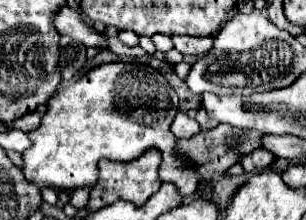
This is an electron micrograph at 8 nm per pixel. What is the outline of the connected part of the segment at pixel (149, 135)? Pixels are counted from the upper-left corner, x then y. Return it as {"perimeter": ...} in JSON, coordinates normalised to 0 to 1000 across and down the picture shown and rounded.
{"perimeter":[[[353,282],[281,327],[248,382],[157,455],[137,564],[92,609],[105,673],[78,709],[78,800],[131,855],[275,855],[320,818],[320,727],[431,727],[484,673],[529,691],[520,800],[562,827],[595,900],[641,873],[647,818],[575,700],[556,564],[582,509],[582,436],[549,364],[458,282]]]}

